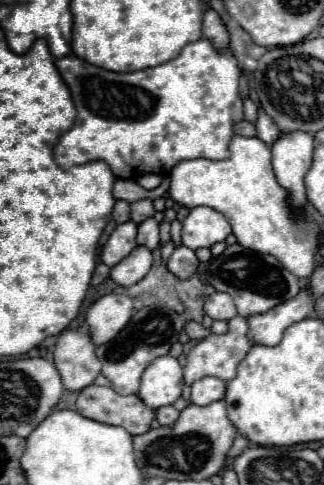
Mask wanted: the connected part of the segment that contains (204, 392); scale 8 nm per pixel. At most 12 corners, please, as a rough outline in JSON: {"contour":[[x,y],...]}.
{"contour":[[203,377],[191,385],[191,403],[209,405],[225,397],[225,383]]}

